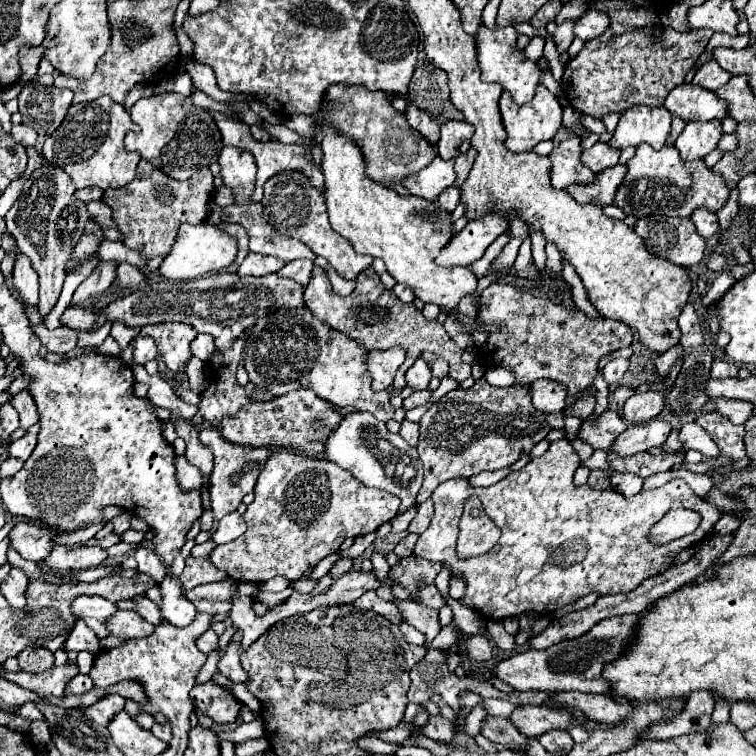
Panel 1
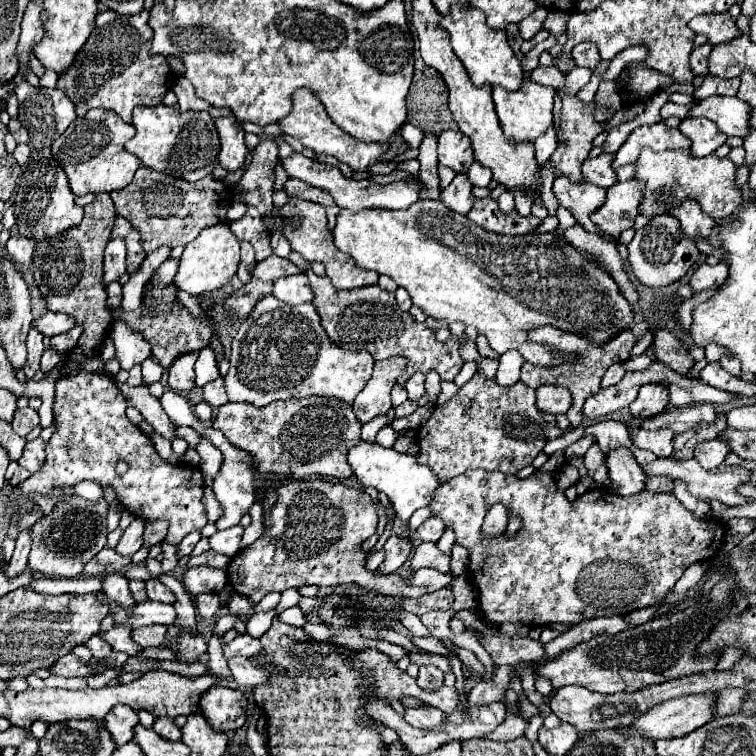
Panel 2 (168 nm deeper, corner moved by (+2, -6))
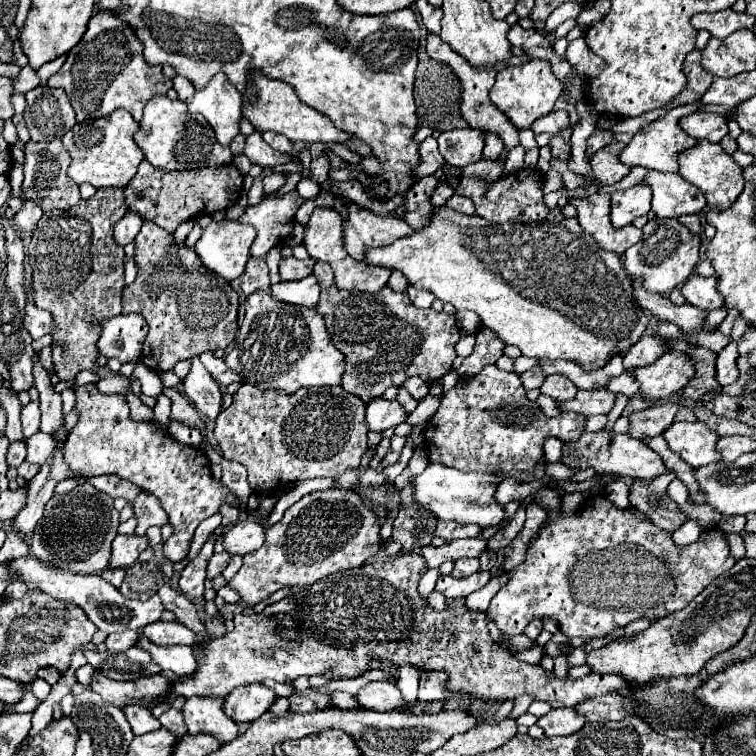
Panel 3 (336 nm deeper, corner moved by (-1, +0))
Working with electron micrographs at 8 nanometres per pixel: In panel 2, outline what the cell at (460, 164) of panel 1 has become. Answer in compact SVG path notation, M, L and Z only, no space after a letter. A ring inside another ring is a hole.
M458 173L458 175L454 177L454 181L442 191L440 201L442 201L448 209L452 209L452 211L456 211L456 213L460 213L460 215L466 215L466 213L472 209L472 205L474 205L472 183L468 181L468 177L466 177L464 173Z

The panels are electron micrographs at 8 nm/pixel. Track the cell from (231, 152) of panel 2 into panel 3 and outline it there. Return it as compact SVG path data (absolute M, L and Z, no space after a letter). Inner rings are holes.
M217 73L205 89L199 89L195 91L195 97L193 101L189 103L189 111L191 113L201 113L209 125L213 127L215 131L215 137L217 141L223 145L223 147L229 147L231 141L241 133L239 131L239 121L241 121L241 109L243 109L243 99L241 99L241 93L227 81L227 77L223 73Z

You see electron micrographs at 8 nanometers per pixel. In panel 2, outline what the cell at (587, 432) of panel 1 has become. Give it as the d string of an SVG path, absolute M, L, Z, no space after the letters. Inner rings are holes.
M620 447L608 455L608 473L612 481L612 491L622 497L638 495L646 491L646 473L636 463L634 455Z

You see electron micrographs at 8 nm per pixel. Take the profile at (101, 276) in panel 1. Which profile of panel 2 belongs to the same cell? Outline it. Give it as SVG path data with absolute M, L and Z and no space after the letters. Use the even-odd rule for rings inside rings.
M112 239L104 249L104 277L106 283L116 281L122 273L126 273L126 243L124 239Z

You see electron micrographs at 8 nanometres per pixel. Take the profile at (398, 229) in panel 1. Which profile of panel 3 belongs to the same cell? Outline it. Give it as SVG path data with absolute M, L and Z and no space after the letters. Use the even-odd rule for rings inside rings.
M449 207L431 213L429 225L413 231L391 245L365 251L365 263L397 269L409 285L431 291L439 301L451 303L457 311L471 309L497 337L521 349L525 357L565 359L583 369L601 369L611 355L623 355L647 329L647 315L633 297L633 281L623 271L621 257L603 251L591 235L583 233L577 219L543 223L487 223L479 215L459 215Z

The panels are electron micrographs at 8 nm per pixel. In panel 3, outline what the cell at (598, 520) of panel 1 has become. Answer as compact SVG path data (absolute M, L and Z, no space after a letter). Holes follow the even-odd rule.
M541 487L533 495L533 503L547 511L547 525L539 531L537 539L529 545L527 557L521 565L507 571L509 581L491 599L487 615L497 623L503 633L523 633L529 621L553 617L559 621L559 629L571 637L585 637L587 641L605 637L615 627L629 625L639 617L661 619L671 611L679 611L689 599L699 595L715 577L725 573L735 559L729 555L725 533L719 527L701 531L699 539L687 547L673 541L669 531L655 527L649 519L639 519L631 507L615 507L603 493L593 495L585 509L565 513L561 509L561 497L553 487Z

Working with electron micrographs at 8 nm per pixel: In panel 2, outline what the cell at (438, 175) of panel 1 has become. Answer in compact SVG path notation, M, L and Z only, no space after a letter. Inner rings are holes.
M292 153L290 157L278 157L278 161L274 165L282 165L284 171L288 173L288 177L292 177L292 179L300 179L312 187L328 191L334 197L338 207L350 209L354 213L360 213L364 209L408 209L412 203L416 203L418 191L420 191L418 181L412 181L412 183L400 181L400 183L390 183L384 187L380 187L376 183L368 183L368 181L356 181L356 179L344 177L338 167L328 165L328 163L316 163L308 157L304 157L302 153Z

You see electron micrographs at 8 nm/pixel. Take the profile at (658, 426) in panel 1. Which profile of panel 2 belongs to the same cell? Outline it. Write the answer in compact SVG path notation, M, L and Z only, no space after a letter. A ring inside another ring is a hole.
M638 429L636 437L632 439L636 447L652 451L656 457L672 457L674 453L674 433L670 429L658 429L658 431L646 431Z

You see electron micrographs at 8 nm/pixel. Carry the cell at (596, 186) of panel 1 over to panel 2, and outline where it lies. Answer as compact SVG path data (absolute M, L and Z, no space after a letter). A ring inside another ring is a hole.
M632 179L632 181L618 181L608 189L606 203L592 213L592 221L608 235L618 237L624 229L630 229L634 225L634 219L638 215L640 201L644 197L644 181Z

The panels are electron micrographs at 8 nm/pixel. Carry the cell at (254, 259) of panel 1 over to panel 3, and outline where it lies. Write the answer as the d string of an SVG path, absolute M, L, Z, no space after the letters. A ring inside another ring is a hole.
M283 257L281 263L279 263L279 273L281 273L281 281L297 281L297 279L303 279L307 275L313 273L313 265L315 265L315 259L305 259L305 261L299 261L295 257Z

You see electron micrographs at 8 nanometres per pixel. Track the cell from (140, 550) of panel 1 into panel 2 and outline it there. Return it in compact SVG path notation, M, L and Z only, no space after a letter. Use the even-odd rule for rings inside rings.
M148 579L146 581L146 591L148 591L148 597L152 599L152 601L160 601L160 603L176 603L176 597L174 597L174 593L170 591L170 589L166 589L160 581L156 581L156 579Z

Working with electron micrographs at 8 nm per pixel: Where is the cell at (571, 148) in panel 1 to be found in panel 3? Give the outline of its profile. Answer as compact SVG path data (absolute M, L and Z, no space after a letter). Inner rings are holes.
M593 193L581 199L571 197L569 203L577 207L579 225L583 227L583 231L593 235L599 247L623 255L631 245L641 239L641 229L637 229L635 225L615 229L609 221L609 197L609 193Z

